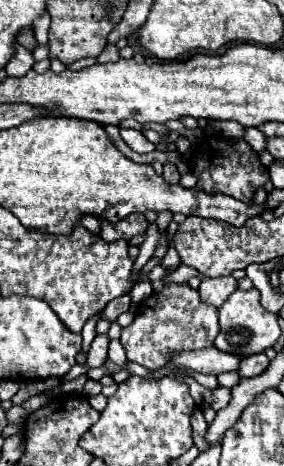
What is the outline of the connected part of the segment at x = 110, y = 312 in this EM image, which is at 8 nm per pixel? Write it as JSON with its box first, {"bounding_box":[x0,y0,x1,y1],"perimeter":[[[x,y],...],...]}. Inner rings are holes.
{"bounding_box":[103,295,131,321],"perimeter":[[[121,295],[121,299],[113,299],[113,301],[107,303],[103,317],[109,319],[109,321],[115,321],[121,313],[129,311],[129,305],[131,305],[131,297],[129,295]]]}

